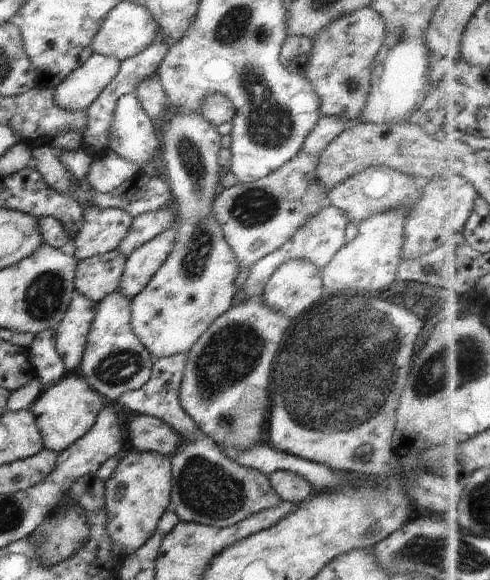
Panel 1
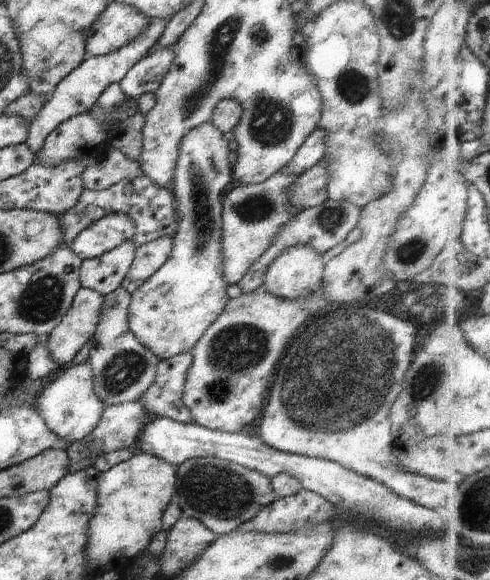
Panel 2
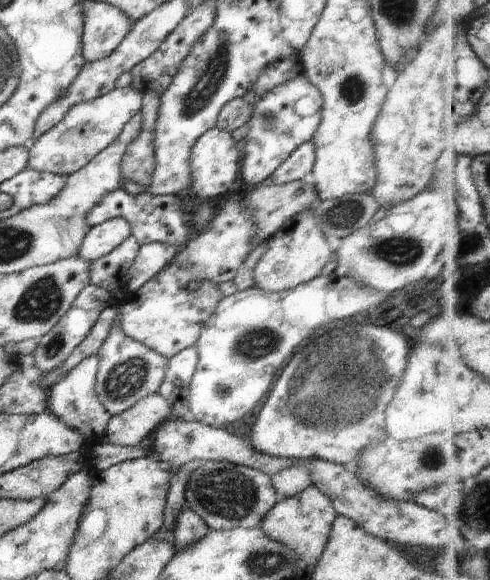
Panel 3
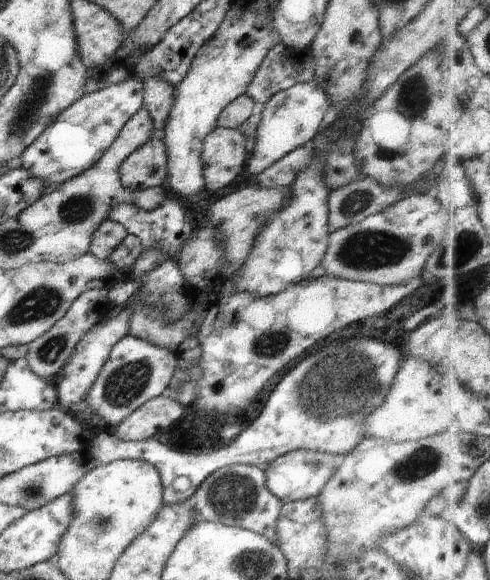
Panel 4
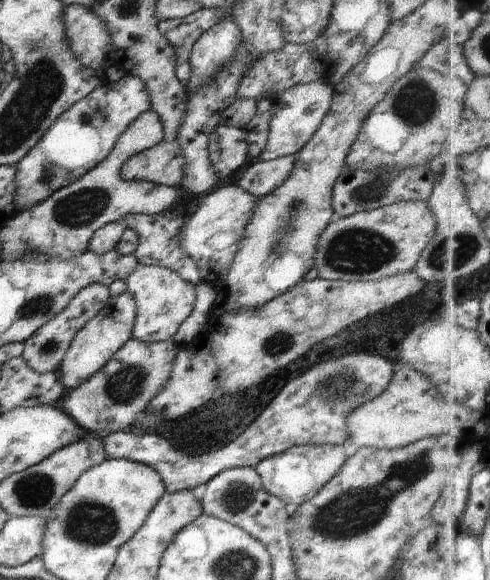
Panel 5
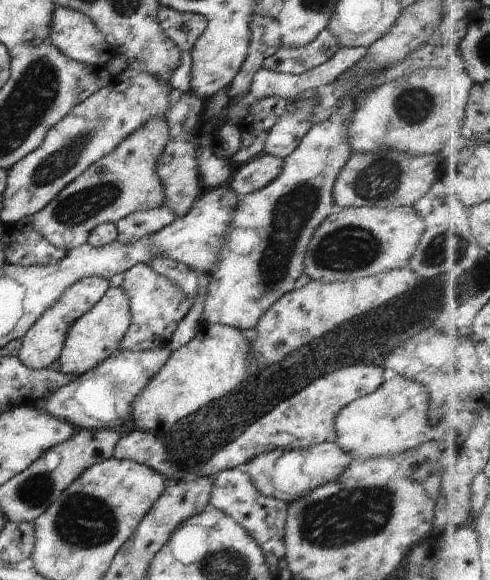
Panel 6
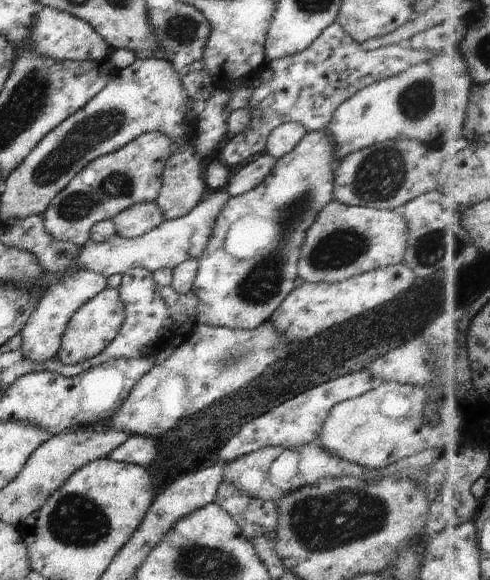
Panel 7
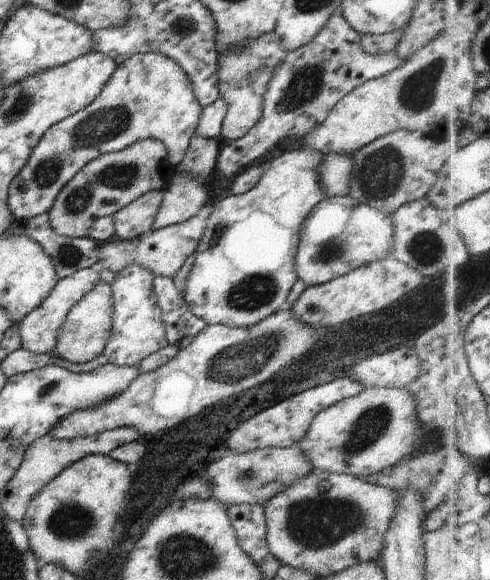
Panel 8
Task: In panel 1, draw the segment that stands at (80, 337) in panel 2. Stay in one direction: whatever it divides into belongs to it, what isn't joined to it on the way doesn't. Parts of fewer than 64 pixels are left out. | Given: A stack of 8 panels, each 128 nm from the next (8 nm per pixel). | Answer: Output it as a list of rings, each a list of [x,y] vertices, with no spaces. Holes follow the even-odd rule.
[[[75,292],[63,318],[54,328],[54,346],[57,356],[67,371],[77,368],[85,348],[85,336],[91,328],[96,304]]]

